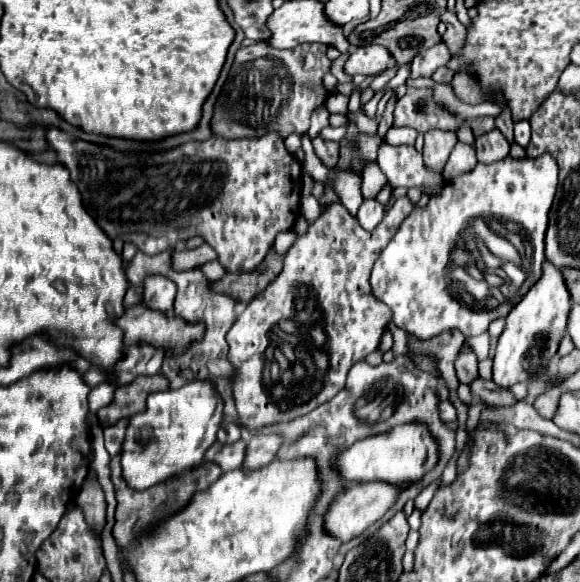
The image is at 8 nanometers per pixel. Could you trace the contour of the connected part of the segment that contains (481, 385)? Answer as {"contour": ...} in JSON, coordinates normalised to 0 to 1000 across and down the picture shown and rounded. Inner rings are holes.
{"contour":[[[828,648],[821,651],[821,658],[814,658],[810,672],[814,672],[817,682],[828,682],[841,696],[859,696],[859,699],[883,699],[883,696],[890,696],[890,682],[879,672],[862,668],[848,655],[834,655]]]}

